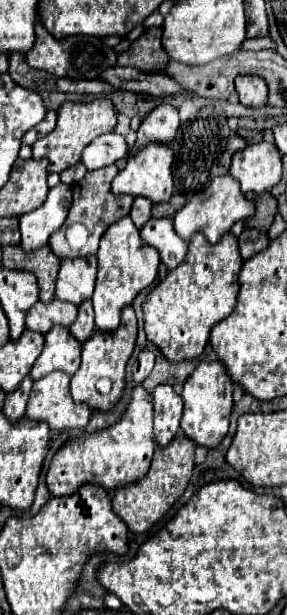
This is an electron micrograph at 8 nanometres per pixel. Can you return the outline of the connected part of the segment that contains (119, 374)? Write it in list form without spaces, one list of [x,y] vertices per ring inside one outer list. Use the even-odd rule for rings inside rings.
[[[129,306],[127,310],[123,310],[117,334],[95,332],[95,336],[83,344],[83,360],[79,372],[75,372],[75,376],[71,378],[71,396],[77,404],[87,404],[91,410],[97,412],[111,412],[117,406],[117,402],[125,392],[125,366],[133,354],[135,340],[137,340],[137,318],[133,308]]]

